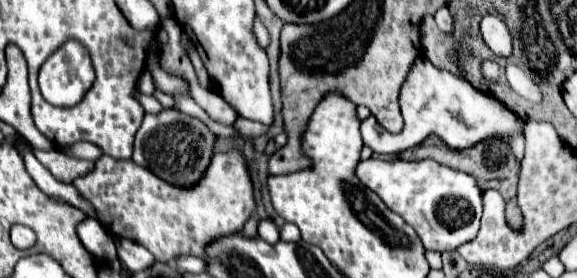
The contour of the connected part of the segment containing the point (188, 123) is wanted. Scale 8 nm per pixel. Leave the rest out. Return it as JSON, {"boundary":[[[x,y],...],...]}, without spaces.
{"boundary":[[[177,107],[163,109],[157,115],[145,113],[143,125],[135,135],[133,161],[141,167],[147,167],[157,177],[163,177],[163,181],[169,181],[171,185],[193,187],[209,167],[215,141],[217,141],[217,135],[209,131],[203,121],[185,117],[185,113],[181,113]]]}

